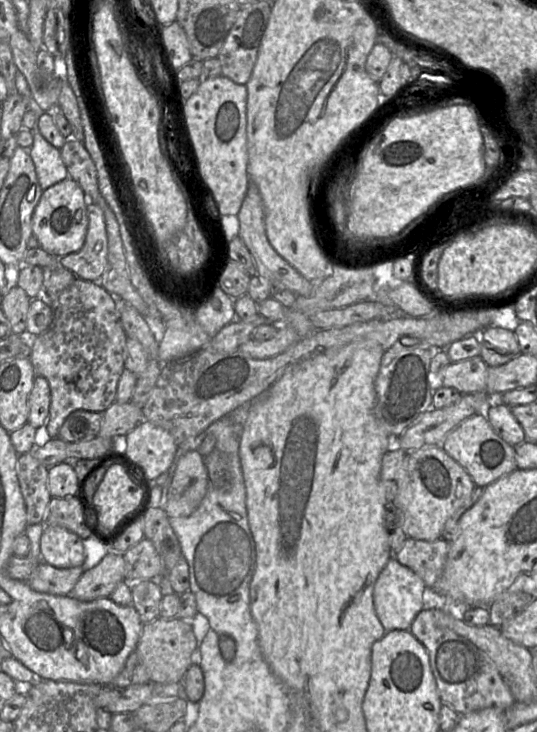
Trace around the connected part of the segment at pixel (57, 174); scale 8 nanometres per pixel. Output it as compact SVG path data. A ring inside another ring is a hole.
M35 125L31 129L34 140L29 154L34 163L39 184L43 190L68 178L68 170L62 159L60 149L51 145Z

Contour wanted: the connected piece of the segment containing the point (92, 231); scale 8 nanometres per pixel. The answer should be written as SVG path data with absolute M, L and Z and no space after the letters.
M88 201L87 214L88 228L83 247L78 252L60 257L59 265L73 272L77 278L95 281L99 280L107 265L108 239L102 209L93 202Z

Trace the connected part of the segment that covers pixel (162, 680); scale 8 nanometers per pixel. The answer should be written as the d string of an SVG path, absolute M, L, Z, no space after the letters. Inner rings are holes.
M158 617L143 625L136 651L144 663L150 683L169 684L183 681L196 647L197 640L191 625L181 618Z

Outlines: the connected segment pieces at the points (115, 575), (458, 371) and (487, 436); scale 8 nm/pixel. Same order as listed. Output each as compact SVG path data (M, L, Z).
M109 552L98 565L84 571L69 596L84 602L110 597L117 585L125 579L124 553Z
M479 355L451 362L437 379L437 384L455 388L462 394L486 391L487 374L488 365Z
M474 414L458 424L441 445L466 470L476 486L486 487L517 469L514 447L501 438L481 414Z

